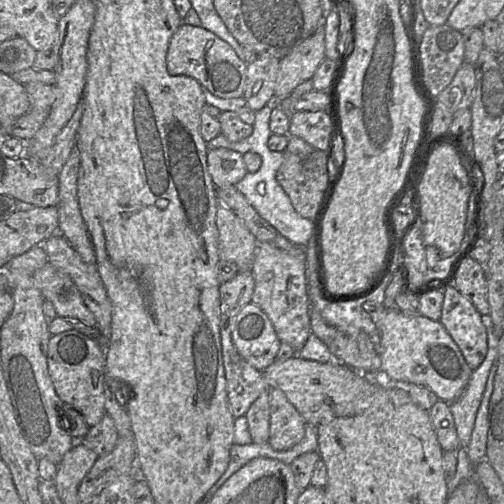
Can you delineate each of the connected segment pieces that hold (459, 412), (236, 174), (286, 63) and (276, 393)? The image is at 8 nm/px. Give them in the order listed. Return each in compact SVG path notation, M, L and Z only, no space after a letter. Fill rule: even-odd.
M483 315L482 321L487 330L488 352L483 363L472 372L467 386L460 396L449 403L450 411L459 439L459 447L467 448L472 437L478 408L480 406L490 369L498 354L500 337L494 331L490 315Z
M226 148L208 149L207 168L214 186L234 186L248 173L243 154Z
M324 20L316 31L297 45L279 63L278 81L274 102L290 96L296 86L312 79L320 63L325 59Z
M270 388L269 407L268 443L276 451L287 451L304 438L306 421L280 389Z

